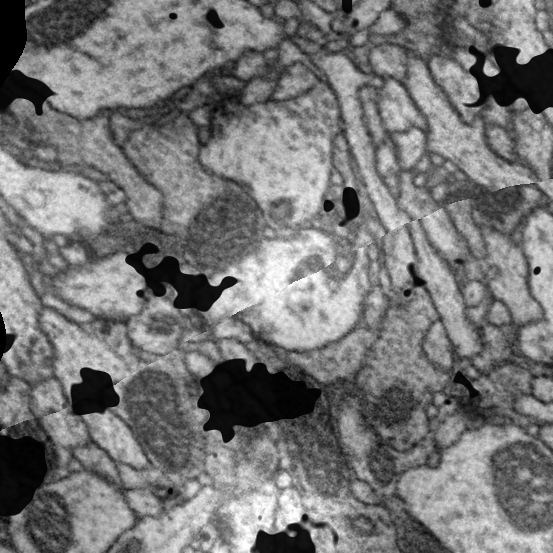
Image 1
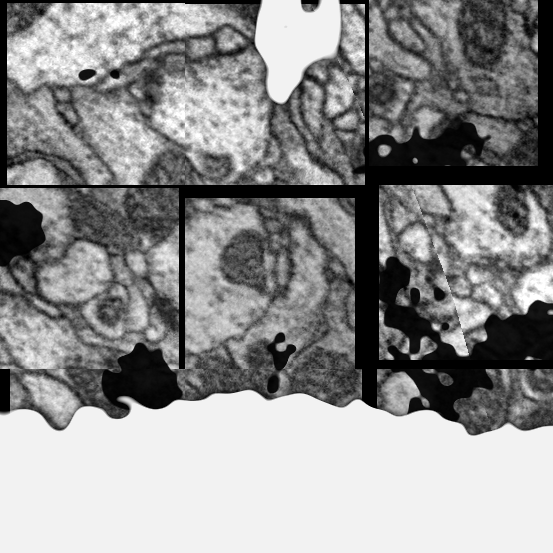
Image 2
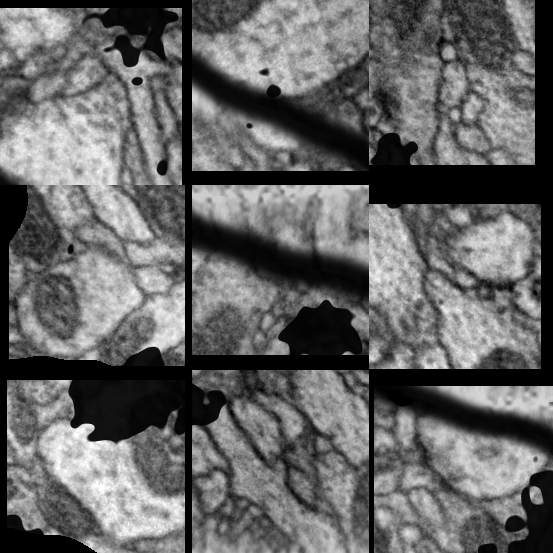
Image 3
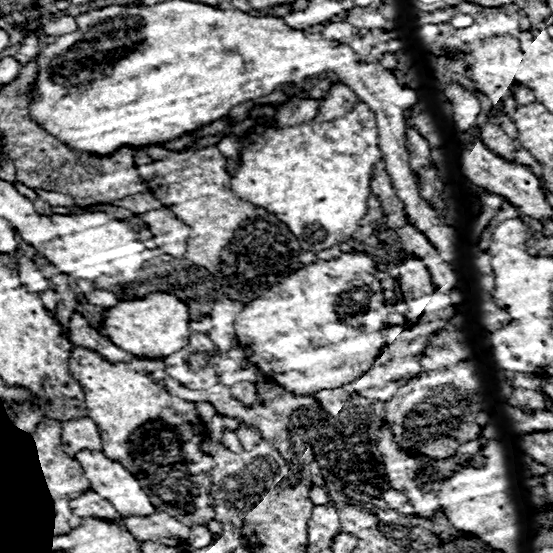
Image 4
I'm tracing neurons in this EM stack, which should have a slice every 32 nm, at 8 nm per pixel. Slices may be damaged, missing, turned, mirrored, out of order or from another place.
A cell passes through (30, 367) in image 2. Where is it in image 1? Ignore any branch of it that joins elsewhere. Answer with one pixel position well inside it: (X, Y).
(143, 380)

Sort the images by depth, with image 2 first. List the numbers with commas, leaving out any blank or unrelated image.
2, 4, 3, 1

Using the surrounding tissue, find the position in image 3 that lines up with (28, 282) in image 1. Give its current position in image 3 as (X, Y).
(415, 244)

